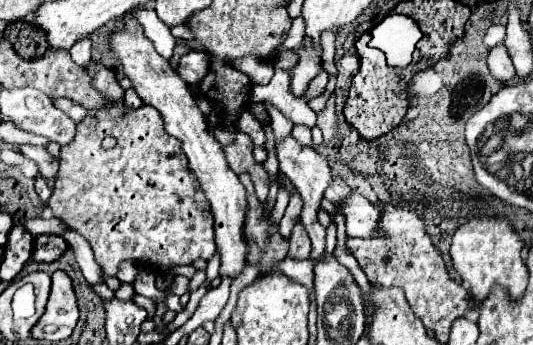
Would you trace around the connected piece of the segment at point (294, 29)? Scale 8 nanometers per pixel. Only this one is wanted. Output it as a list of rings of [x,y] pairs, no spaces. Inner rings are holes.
[[[298,17],[298,19],[292,21],[292,27],[290,27],[290,31],[288,31],[288,37],[276,47],[274,57],[280,55],[280,53],[286,51],[286,49],[296,49],[296,47],[302,43],[302,37],[304,37],[304,19]]]

